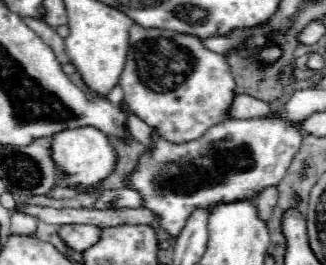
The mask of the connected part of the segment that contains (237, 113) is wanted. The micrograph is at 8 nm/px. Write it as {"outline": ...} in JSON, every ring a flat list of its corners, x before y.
{"outline":[[236,95,230,115,236,119,264,119,264,117,272,117,274,113,260,99,254,99,250,95]]}

